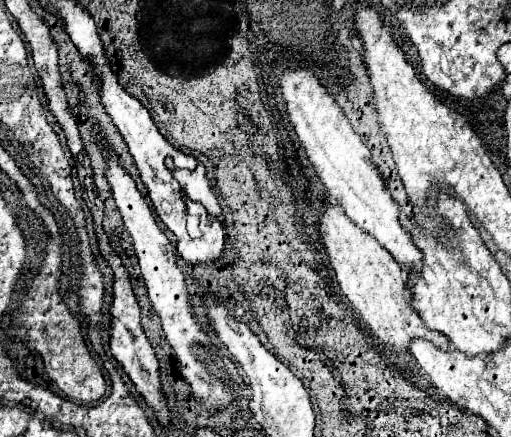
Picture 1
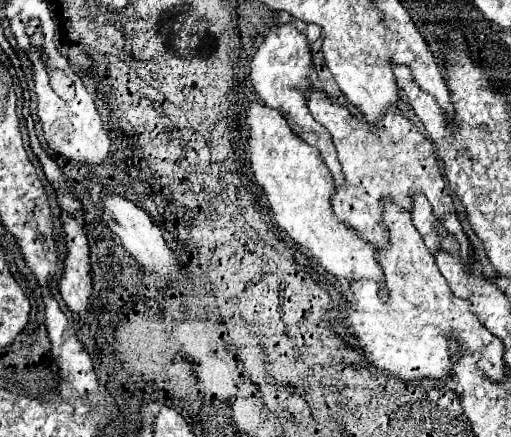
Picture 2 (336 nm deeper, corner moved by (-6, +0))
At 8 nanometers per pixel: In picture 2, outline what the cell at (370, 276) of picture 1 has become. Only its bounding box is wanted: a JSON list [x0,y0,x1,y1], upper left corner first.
[245,102,383,282]

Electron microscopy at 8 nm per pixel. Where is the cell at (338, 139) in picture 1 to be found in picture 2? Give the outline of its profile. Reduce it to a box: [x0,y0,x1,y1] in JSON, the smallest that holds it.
[251,22,343,184]

